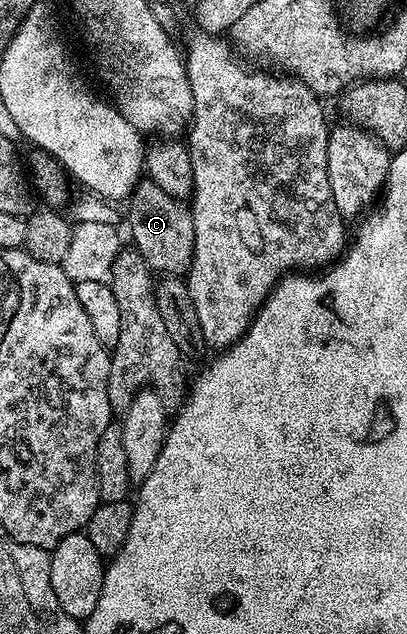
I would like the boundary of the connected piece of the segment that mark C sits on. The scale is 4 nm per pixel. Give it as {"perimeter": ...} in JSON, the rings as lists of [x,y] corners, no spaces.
{"perimeter":[[[147,178],[141,179],[126,201],[128,228],[132,231],[131,243],[142,254],[142,258],[156,274],[179,277],[187,273],[194,254],[194,228],[189,205],[176,200],[166,190],[154,186]]]}

